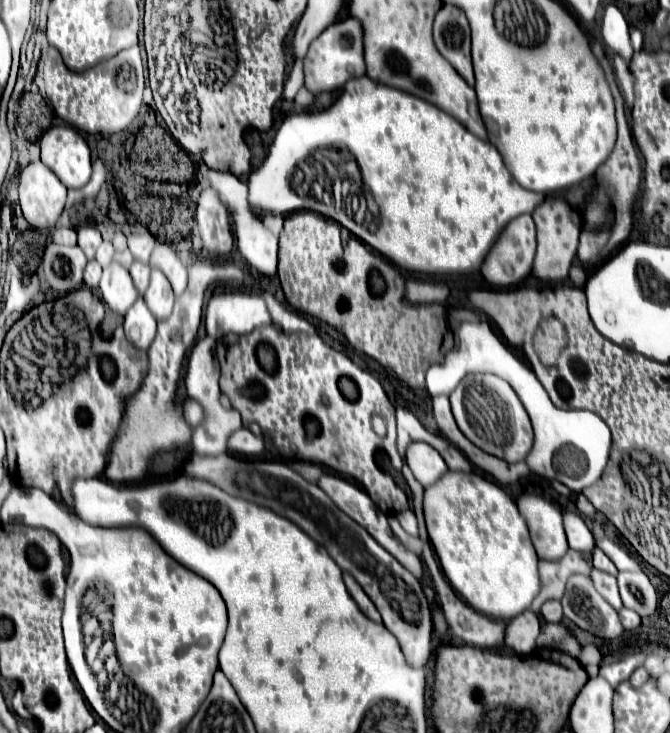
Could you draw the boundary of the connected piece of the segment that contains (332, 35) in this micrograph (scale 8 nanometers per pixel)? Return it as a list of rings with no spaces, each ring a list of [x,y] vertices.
[[[349,16],[341,22],[331,24],[325,28],[309,46],[309,52],[305,56],[305,86],[313,92],[331,92],[341,88],[347,78],[363,76],[365,74],[365,62],[363,62],[363,26],[357,18]]]

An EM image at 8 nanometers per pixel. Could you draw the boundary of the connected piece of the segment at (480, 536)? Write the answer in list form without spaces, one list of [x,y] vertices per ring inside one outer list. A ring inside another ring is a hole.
[[[447,472],[443,478],[439,478],[439,482],[435,482],[435,486],[425,488],[423,514],[431,544],[447,580],[451,582],[453,590],[467,600],[471,608],[503,622],[509,622],[511,618],[529,610],[531,602],[541,590],[537,568],[539,556],[533,548],[527,522],[519,514],[517,504],[497,484],[485,480],[475,472]]]

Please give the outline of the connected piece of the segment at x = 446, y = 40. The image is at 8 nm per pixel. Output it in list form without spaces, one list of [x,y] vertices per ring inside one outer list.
[[[443,4],[435,16],[433,38],[441,56],[463,76],[467,84],[473,84],[471,36],[465,12],[453,4]]]

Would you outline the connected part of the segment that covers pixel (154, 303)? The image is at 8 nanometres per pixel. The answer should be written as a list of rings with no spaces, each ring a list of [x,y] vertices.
[[[157,268],[151,270],[151,282],[149,282],[149,288],[143,294],[143,298],[157,320],[165,320],[171,314],[173,290],[161,270],[157,270]]]

